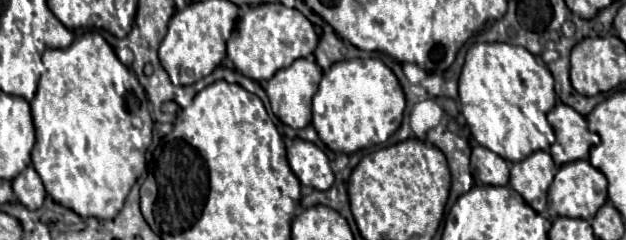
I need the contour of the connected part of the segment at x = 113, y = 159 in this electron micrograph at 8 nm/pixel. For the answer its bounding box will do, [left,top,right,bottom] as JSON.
[29,32,153,218]

